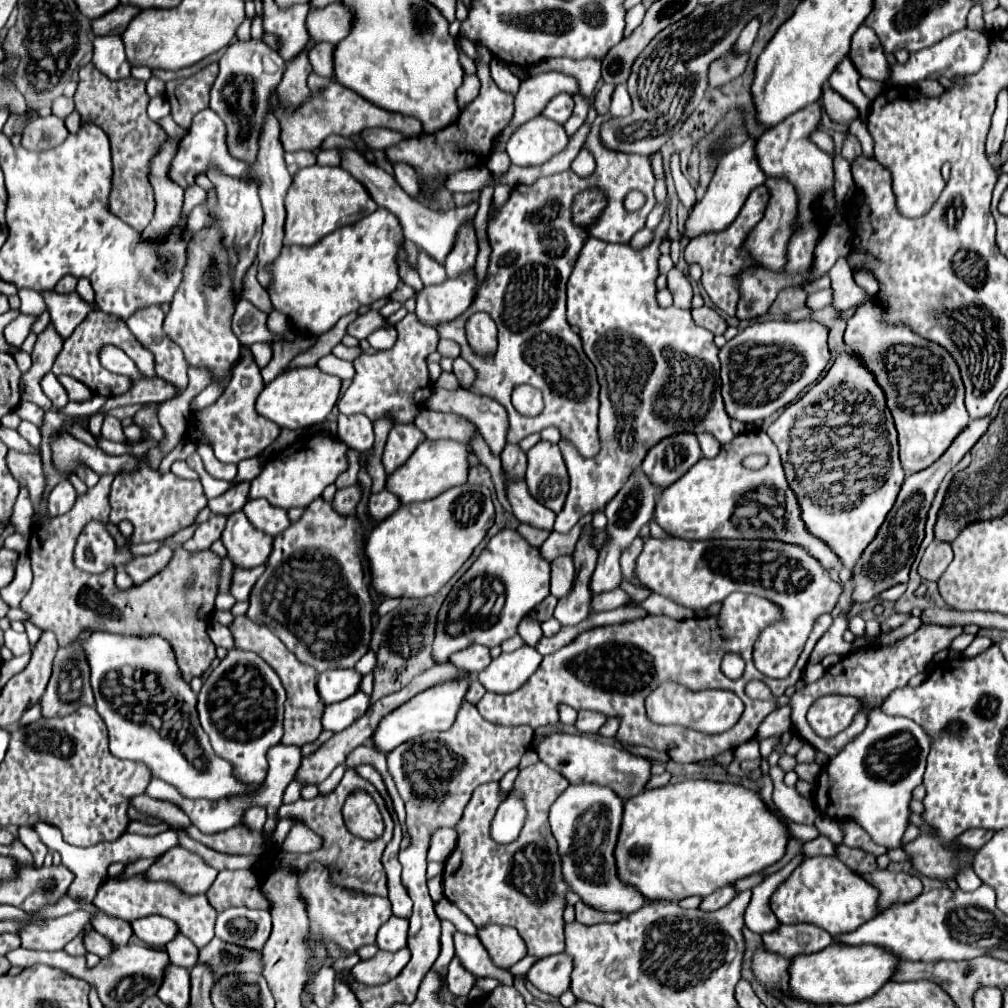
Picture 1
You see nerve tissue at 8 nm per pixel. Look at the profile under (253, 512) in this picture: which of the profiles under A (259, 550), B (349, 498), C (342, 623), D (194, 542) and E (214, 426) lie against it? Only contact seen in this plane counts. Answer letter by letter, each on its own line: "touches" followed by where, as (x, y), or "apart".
A: touches (254, 525)
B: apart
C: touches (283, 531)
D: apart
E: apart

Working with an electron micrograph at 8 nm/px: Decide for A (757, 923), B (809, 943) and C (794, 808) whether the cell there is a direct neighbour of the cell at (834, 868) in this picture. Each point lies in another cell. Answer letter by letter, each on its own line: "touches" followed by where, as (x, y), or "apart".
A: touches (775, 891)
B: touches (809, 923)
C: apart

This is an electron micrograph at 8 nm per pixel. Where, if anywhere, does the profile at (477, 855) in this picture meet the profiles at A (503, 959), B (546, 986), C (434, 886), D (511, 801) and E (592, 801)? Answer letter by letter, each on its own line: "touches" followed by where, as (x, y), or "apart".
A: touches (510, 927)
B: touches (549, 955)
C: touches (442, 885)
D: touches (522, 826)
E: touches (556, 840)

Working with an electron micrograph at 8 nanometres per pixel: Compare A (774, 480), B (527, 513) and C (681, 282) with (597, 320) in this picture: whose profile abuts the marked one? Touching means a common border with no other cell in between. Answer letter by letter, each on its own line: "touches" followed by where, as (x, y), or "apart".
A: touches (729, 441)
B: touches (553, 523)
C: touches (682, 308)

